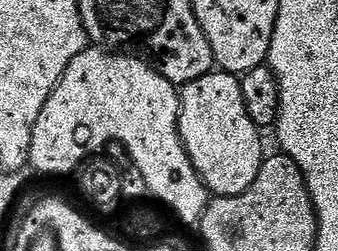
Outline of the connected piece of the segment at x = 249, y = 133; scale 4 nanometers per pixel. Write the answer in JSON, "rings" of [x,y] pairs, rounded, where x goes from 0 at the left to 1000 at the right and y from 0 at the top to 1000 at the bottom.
{"rings":[[[630,283],[541,343],[530,375],[533,550],[604,741],[618,773],[642,785],[716,777],[716,761],[751,729],[787,598],[769,566],[772,502],[757,498],[728,442],[710,307]]]}

